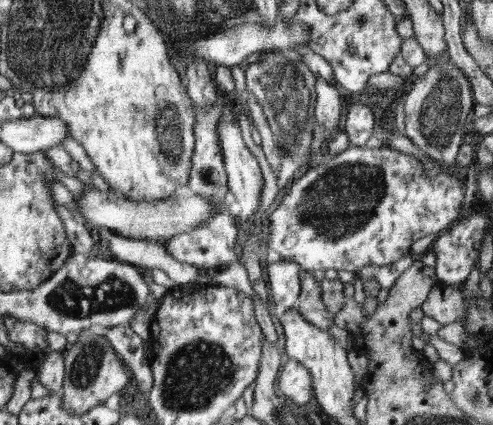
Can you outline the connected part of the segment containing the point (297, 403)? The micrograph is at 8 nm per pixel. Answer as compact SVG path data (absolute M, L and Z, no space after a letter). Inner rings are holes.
M290 358L279 375L279 391L297 409L302 409L314 395L313 377L296 360Z

